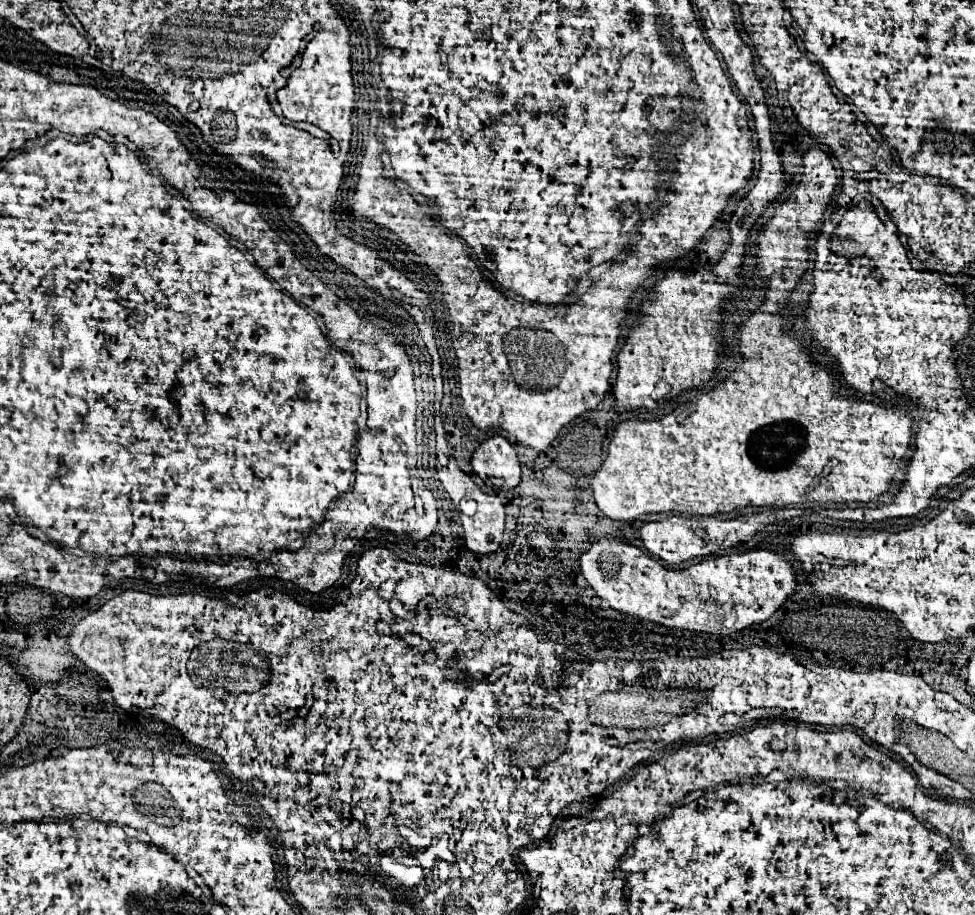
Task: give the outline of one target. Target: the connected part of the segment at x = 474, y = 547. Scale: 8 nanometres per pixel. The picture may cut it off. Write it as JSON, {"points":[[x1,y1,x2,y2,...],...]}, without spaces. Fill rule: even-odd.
{"points":[[468,478,466,484,462,484,462,490,460,490,460,486,456,488,456,486,452,486,452,484,446,484,444,490,448,492,448,496,450,496,450,500,452,500,454,504,460,504,464,498,470,498,470,500,474,500,474,502,478,504,474,516,464,516,464,514,460,514,462,528,464,528,464,542,466,542,468,550,474,552,474,554,492,554,492,552,496,552,496,550,500,548,500,544,502,544,502,534,504,534,504,504,500,502,498,496,484,494,476,484,470,486,470,484,472,484,470,478]]}

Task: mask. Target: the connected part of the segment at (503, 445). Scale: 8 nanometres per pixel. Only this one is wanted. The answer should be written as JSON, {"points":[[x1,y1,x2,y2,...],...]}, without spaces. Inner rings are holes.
{"points":[[492,436,472,456,474,474,494,490,514,490,520,484,520,462,514,446,502,438]]}

